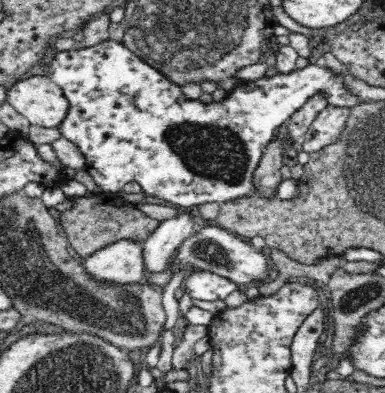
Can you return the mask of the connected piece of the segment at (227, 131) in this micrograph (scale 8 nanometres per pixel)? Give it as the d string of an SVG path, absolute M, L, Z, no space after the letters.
M109 38L100 44L96 44L96 46L58 51L49 59L45 69L47 71L46 76L62 89L64 96L69 102L67 115L59 124L60 133L62 133L63 138L66 138L66 140L78 146L78 149L80 149L80 152L82 152L82 155L85 157L84 169L94 178L94 182L96 182L100 187L100 190L104 194L117 194L118 192L123 191L124 185L128 184L130 181L134 181L140 183L142 191L145 194L169 202L172 206L184 208L212 202L222 204L232 200L237 200L238 198L250 197L258 194L256 187L254 187L254 172L264 155L265 149L272 141L272 138L274 138L274 132L276 132L276 129L281 127L282 124L285 124L287 120L316 93L324 93L328 104L336 107L346 107L351 109L353 106L362 102L360 97L356 97L346 91L346 87L342 84L343 80L340 75L337 75L329 68L318 67L318 65L315 65L314 63L308 64L302 69L293 70L288 74L278 72L272 77L265 74L262 78L254 81L242 79L239 82L239 85L236 85L235 89L231 90L231 93L227 93L225 98L220 102L211 101L210 103L204 103L199 99L188 99L186 95L182 93L180 85L168 79L168 77L158 71L158 69L146 64L146 62L138 57L137 54L134 54L124 43L116 42Z

